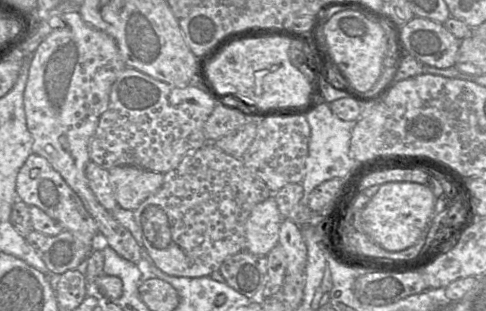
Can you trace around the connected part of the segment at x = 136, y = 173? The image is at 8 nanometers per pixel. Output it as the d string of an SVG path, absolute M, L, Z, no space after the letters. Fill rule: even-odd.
M117 166L108 170L118 206L134 211L163 185L164 174L136 166Z

